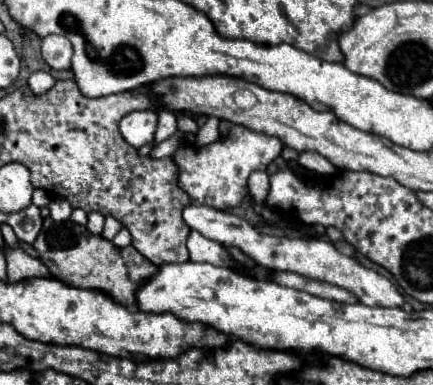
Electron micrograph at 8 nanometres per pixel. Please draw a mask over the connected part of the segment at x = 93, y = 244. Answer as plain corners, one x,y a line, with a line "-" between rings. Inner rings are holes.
45,218
33,248
39,252
39,258
49,272
61,282
75,288
105,292
125,308
135,306
135,290
157,272
157,266
145,260
145,256
141,256
133,246
117,250
103,236
93,236
85,226
73,224
71,220
53,222
51,218

